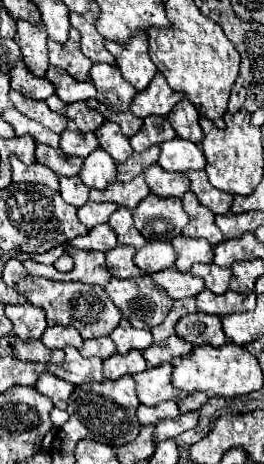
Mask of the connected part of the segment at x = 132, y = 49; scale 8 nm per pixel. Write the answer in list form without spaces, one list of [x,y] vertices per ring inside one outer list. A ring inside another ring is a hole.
[[[135,34],[127,44],[105,42],[105,46],[115,56],[123,78],[133,84],[139,92],[143,92],[151,78],[157,74],[157,66],[147,54],[147,34]]]

